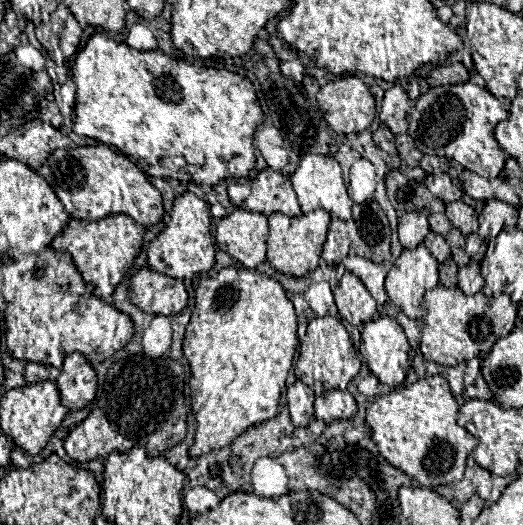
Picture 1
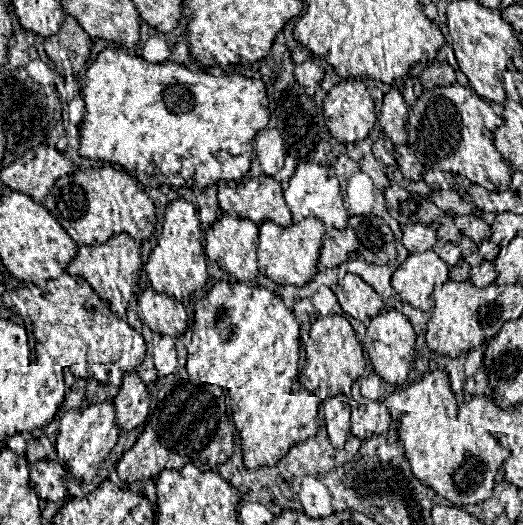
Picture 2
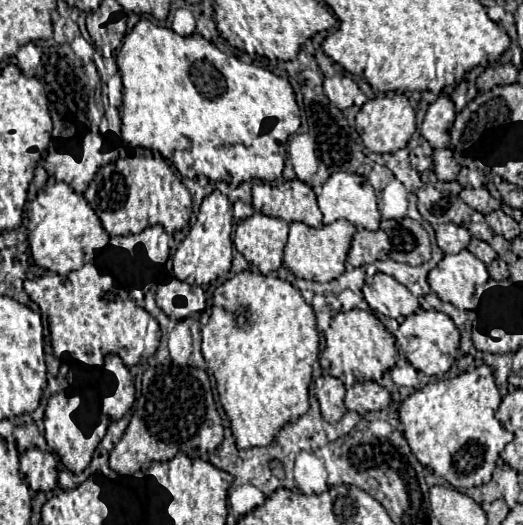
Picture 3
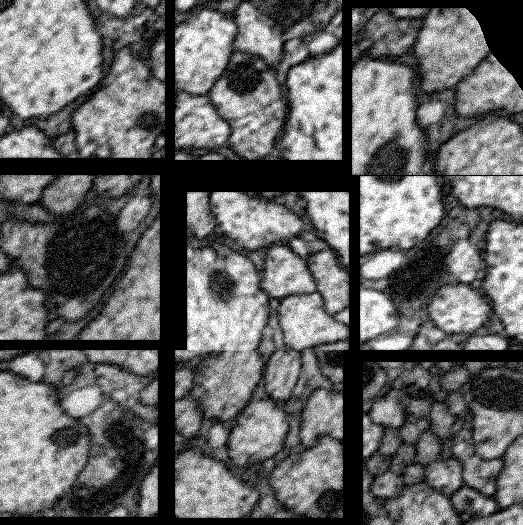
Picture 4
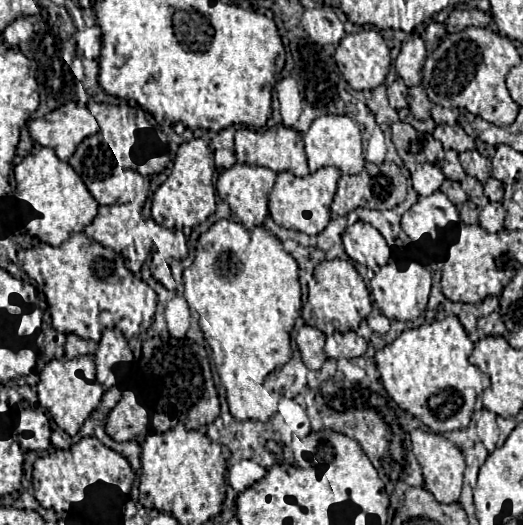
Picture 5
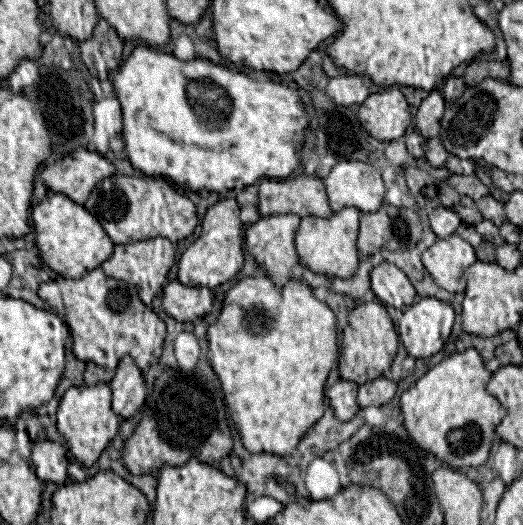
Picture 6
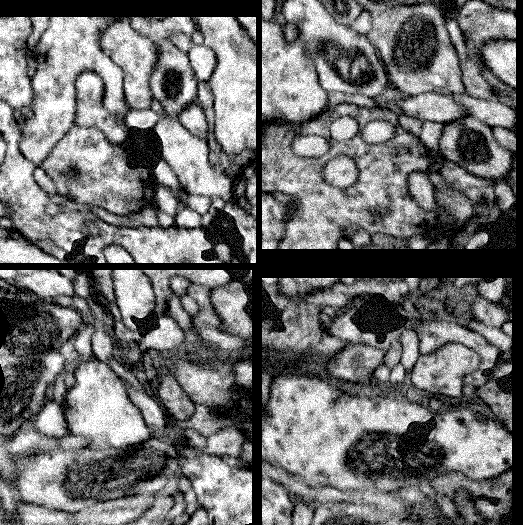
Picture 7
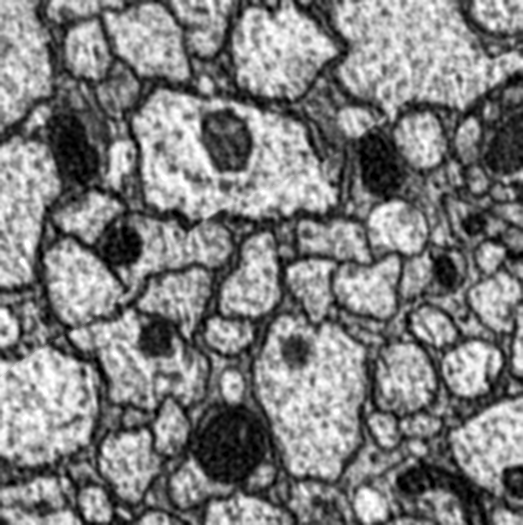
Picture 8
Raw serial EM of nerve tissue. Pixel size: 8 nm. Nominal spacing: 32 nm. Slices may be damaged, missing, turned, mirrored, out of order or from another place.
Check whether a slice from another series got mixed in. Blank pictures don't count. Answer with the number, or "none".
7

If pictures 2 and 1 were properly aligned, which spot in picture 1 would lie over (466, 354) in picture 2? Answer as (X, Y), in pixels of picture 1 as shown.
(463, 365)

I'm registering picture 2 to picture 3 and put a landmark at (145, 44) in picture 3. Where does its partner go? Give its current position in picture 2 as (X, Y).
(112, 72)

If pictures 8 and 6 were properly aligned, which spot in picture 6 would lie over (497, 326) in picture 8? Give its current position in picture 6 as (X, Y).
(449, 286)

